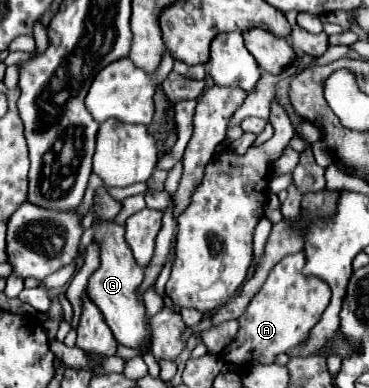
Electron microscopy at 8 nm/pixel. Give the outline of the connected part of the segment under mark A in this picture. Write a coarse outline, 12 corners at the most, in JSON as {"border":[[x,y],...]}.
{"border":[[302,252],[272,268],[220,354],[274,364],[306,340],[330,302]]}

